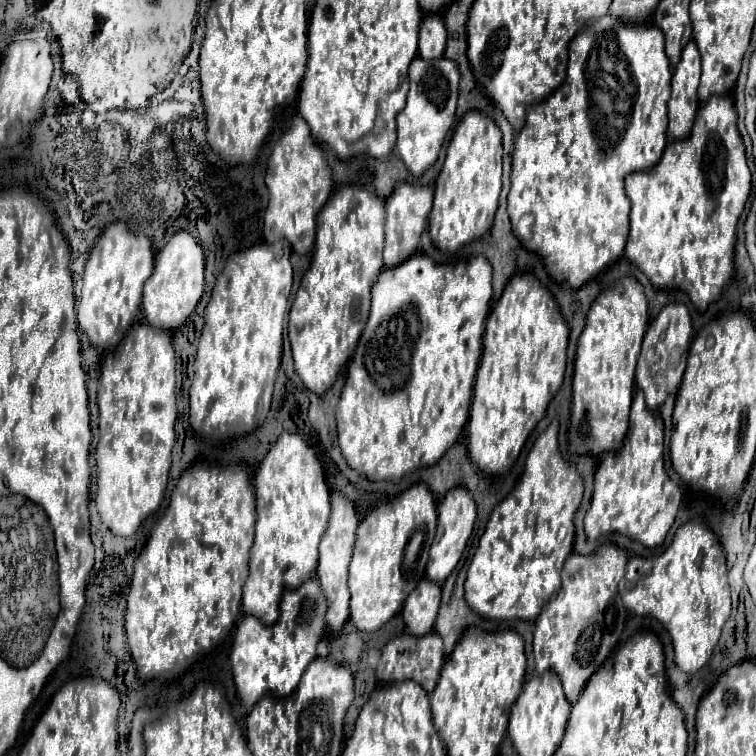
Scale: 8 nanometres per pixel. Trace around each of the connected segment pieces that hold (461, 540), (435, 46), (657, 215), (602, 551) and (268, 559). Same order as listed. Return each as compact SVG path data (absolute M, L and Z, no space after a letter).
M461 486L449 490L445 500L439 506L437 536L435 536L435 542L431 546L431 556L427 562L427 578L431 578L437 584L443 584L447 580L447 576L453 572L453 568L457 566L457 562L459 562L459 558L467 546L467 540L473 532L475 518L477 518L477 506L471 498L471 492L467 488L461 488Z
M427 14L421 22L419 32L419 58L435 60L443 56L447 42L447 30L443 26L443 18L439 14Z
M713 96L699 110L691 138L665 148L653 170L637 172L633 176L635 180L625 180L625 190L631 200L631 230L627 236L625 258L639 266L655 288L683 290L699 311L704 312L711 302L723 294L723 288L733 278L737 220L751 190L751 172L741 134L737 130L737 112L731 98Z
M605 544L595 554L571 554L561 572L561 590L553 596L535 620L533 654L537 674L553 672L559 676L565 698L575 704L589 678L603 666L621 638L627 610L619 596L619 582L625 576L627 552Z
M281 432L271 446L255 474L253 488L257 526L249 578L243 586L243 610L271 626L279 618L283 592L299 588L317 570L319 542L329 524L331 498L315 450L299 434L291 432Z

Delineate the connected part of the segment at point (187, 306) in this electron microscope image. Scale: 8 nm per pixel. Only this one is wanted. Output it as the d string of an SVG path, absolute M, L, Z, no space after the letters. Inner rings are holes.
M187 230L177 232L159 252L153 274L145 282L145 290L143 290L145 320L153 328L161 328L161 330L181 328L189 320L189 316L195 312L201 300L203 288L205 288L203 270L205 270L205 258L203 258L203 250L197 244L197 240Z

